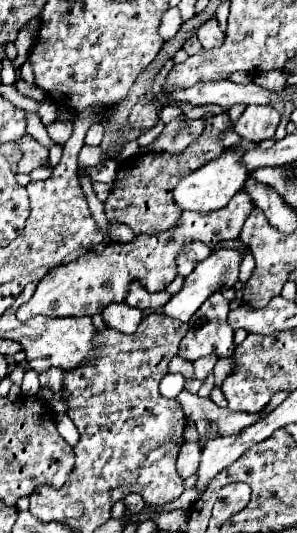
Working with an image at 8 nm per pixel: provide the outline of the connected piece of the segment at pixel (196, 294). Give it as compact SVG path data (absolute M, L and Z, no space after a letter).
M216 250L212 252L206 260L202 260L194 270L192 274L188 274L184 278L184 286L178 294L174 294L166 304L164 304L164 314L168 314L170 318L176 318L180 322L188 322L192 318L192 314L202 306L202 302L216 290L220 290L222 286L226 288L232 288L234 282L238 280L238 272L240 272L240 252L236 250Z

